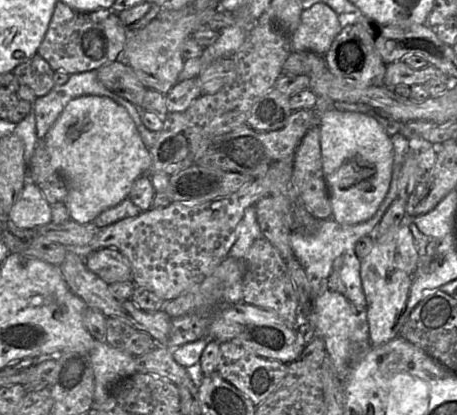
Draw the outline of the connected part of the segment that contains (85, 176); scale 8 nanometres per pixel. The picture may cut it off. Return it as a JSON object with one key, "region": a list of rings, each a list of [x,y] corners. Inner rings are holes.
{"region":[[[83,95],[72,99],[64,108],[62,113],[59,115],[56,122],[49,129],[46,136],[44,137],[45,144],[47,146],[50,160],[53,167],[61,174],[68,186],[68,196],[65,200],[65,206],[68,209],[70,219],[76,221],[80,224],[92,223],[97,215],[99,215],[104,210],[113,207],[120,203],[122,200],[129,196],[131,188],[135,181],[142,175],[149,175],[152,157],[150,153],[150,148],[148,148],[143,142],[136,125],[127,110],[121,105],[114,102],[112,99],[105,96],[96,95]]]}

